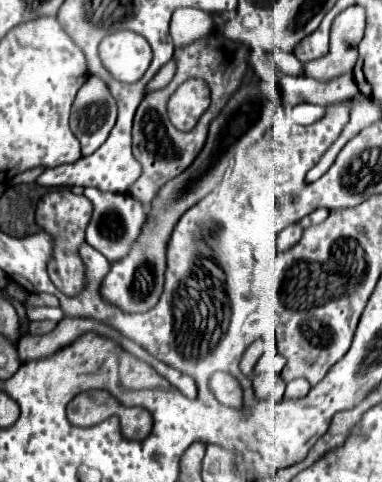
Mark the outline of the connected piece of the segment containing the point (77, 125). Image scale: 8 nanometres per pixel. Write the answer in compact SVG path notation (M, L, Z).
M90 76L78 90L70 116L70 130L80 142L82 156L90 156L100 144L104 144L114 124L116 100L100 78Z

